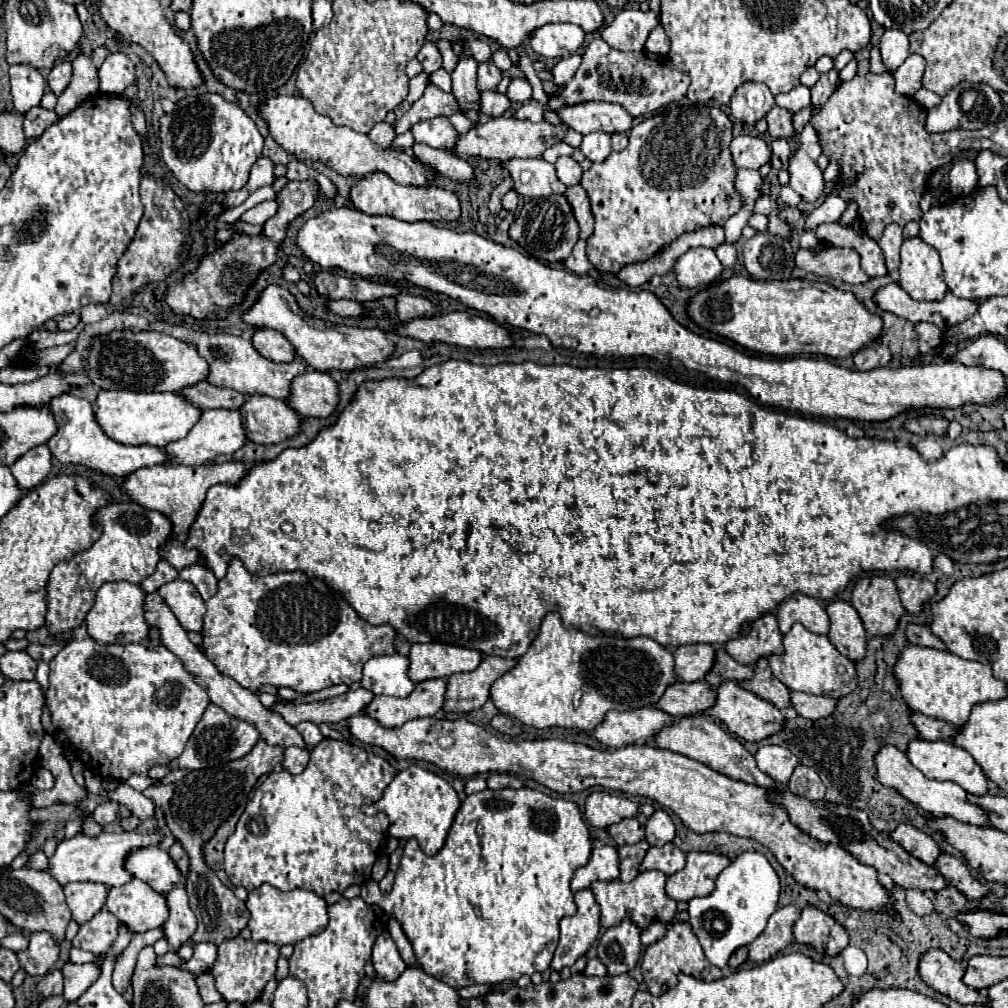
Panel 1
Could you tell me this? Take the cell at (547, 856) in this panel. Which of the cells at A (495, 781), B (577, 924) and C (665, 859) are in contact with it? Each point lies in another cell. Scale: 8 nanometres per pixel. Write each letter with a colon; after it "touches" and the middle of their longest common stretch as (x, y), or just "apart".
A: touches (503, 788)
B: touches (558, 928)
C: apart

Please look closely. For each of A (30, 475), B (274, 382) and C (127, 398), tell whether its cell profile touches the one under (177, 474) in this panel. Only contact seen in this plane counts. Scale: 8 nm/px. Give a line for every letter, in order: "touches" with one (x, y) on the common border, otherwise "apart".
A: apart
B: apart
C: apart

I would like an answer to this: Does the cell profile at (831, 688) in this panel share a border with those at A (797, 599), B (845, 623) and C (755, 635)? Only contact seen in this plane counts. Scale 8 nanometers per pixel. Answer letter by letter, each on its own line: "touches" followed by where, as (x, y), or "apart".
A: touches (805, 629)
B: touches (839, 651)
C: touches (782, 646)

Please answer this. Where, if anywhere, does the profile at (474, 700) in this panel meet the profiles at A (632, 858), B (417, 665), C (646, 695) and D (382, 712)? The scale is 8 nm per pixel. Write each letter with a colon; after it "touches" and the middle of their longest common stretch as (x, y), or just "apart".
A: apart
B: touches (466, 671)
C: touches (500, 677)
D: touches (443, 694)

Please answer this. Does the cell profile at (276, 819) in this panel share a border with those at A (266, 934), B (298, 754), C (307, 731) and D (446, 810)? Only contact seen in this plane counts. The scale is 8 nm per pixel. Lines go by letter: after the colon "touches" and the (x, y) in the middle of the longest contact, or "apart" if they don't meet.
A: touches (286, 890)
B: touches (303, 768)
C: touches (316, 745)
D: touches (380, 810)

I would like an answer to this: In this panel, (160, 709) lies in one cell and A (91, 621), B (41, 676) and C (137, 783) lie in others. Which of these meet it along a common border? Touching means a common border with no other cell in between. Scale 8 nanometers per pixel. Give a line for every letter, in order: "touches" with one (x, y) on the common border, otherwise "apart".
A: touches (114, 643)
B: touches (48, 677)
C: touches (135, 773)

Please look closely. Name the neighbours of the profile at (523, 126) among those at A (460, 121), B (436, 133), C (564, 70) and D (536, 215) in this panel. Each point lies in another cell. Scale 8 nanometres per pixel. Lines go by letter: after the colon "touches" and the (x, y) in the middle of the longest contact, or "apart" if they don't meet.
A: touches (467, 130)
B: touches (454, 143)
C: apart
D: apart

